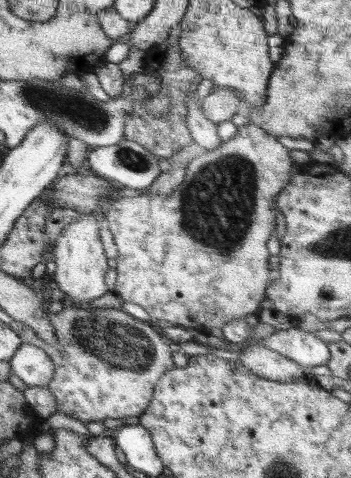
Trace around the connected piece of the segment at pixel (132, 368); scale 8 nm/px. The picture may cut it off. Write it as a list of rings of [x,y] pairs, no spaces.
[[[67,303],[59,313],[48,312],[48,315],[61,348],[55,348],[41,340],[26,324],[21,325],[20,340],[42,348],[54,362],[54,375],[47,387],[55,395],[57,412],[78,418],[85,424],[105,421],[106,418],[143,415],[153,398],[153,391],[159,379],[168,370],[176,367],[169,340],[158,333],[153,323],[135,319],[127,312],[121,311],[121,308],[81,308]]]

